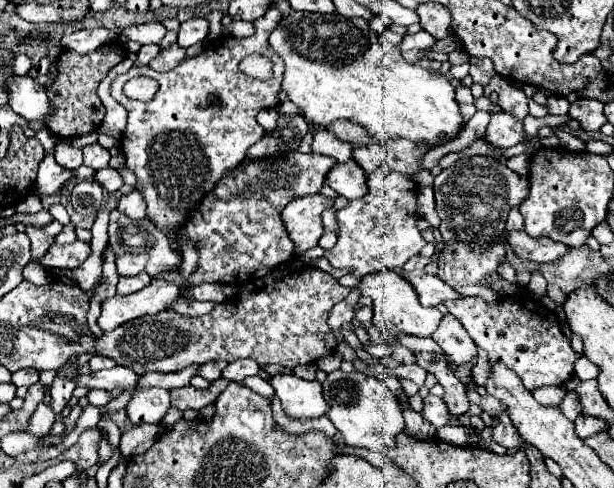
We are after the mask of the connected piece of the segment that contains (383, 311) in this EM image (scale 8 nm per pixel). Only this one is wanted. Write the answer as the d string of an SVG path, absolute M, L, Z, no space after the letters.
M399 269L393 271L379 271L379 273L369 273L367 277L361 279L359 291L365 297L371 297L375 301L375 317L373 323L383 331L393 337L397 333L409 333L417 337L431 337L431 333L439 327L439 321L443 319L443 313L435 307L423 307L419 303L419 295L403 277L399 277Z

